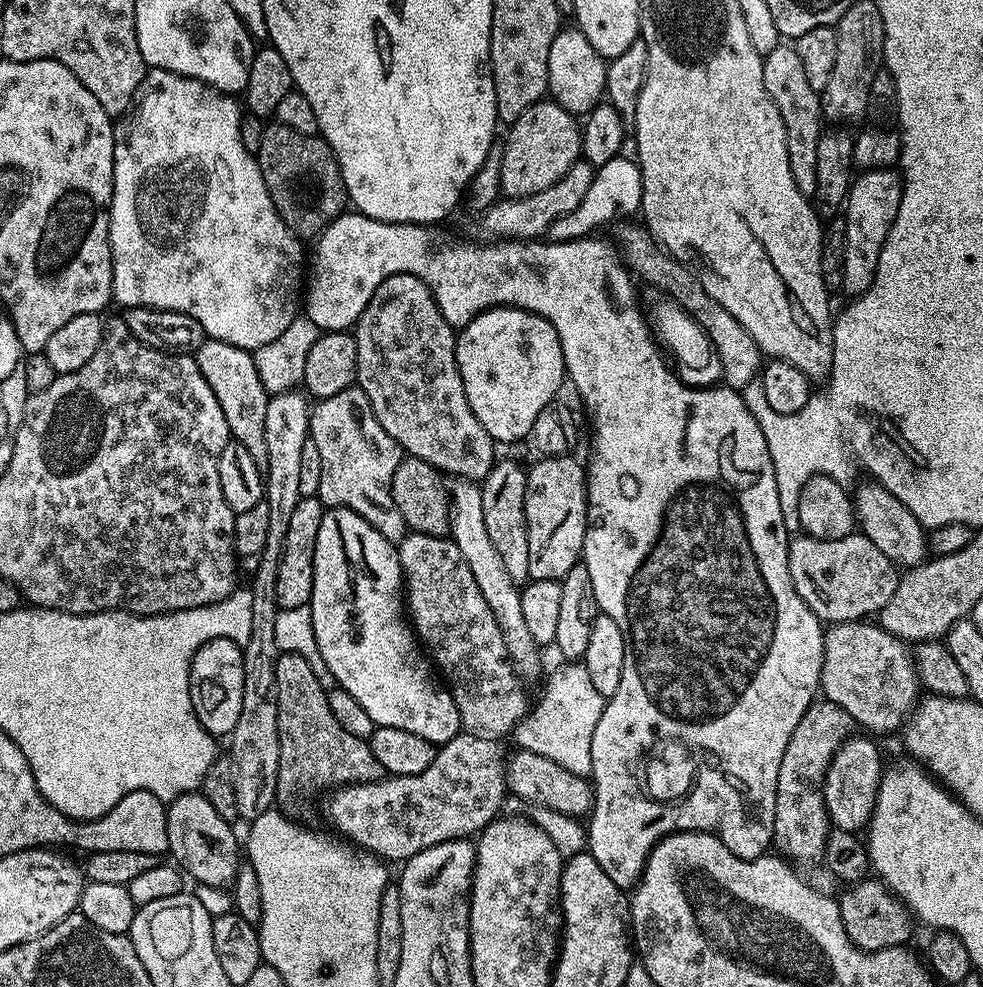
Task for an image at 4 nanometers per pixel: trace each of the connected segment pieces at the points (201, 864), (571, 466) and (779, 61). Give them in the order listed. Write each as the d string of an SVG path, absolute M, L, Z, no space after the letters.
M197 790L182 794L167 805L166 838L171 859L189 877L208 888L224 888L236 881L238 866L242 863L242 844L236 841L233 825Z
M575 455L566 456L540 456L537 464L533 468L527 469L528 477L526 478L526 532L530 541L530 577L534 580L558 580L564 579L566 574L576 564L581 563L584 554L584 539L586 538L586 526L588 525L588 482L586 479L586 468L583 463L580 464L575 460Z
M788 42L774 46L774 50L764 56L762 82L766 82L766 90L772 95L774 106L778 106L778 114L782 114L782 122L786 126L786 152L790 154L790 172L794 174L794 182L804 196L815 197L818 182L818 142L822 135L820 124L824 120L821 93L810 86L802 61L798 58L798 50Z

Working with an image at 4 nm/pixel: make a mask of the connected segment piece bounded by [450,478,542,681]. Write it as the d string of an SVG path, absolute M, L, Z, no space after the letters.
M459 478L451 481L450 538L456 543L458 550L462 550L462 558L466 558L466 566L470 566L470 574L474 574L474 582L478 582L478 590L482 590L482 598L486 598L502 630L508 658L516 670L516 675L525 681L536 679L539 681L542 648L530 635L530 629L526 626L526 618L522 614L521 585L516 584L514 578L510 578L506 565L502 563L502 557L498 555L498 549L490 540L489 531L486 530L486 521L482 518L482 494L479 483Z

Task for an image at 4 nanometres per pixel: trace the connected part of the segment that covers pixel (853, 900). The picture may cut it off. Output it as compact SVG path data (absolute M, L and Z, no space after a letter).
M865 878L845 890L846 892L838 896L838 903L842 926L854 946L858 946L863 952L877 952L887 948L899 948L909 943L914 917L904 901L891 891L883 880Z

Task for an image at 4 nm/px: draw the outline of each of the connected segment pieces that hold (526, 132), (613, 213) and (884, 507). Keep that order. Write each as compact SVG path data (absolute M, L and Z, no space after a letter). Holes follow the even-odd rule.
M551 98L539 100L525 110L515 124L504 144L504 157L500 167L500 191L509 200L526 198L554 186L570 166L581 159L580 134L582 128L577 117L567 112L561 104Z
M621 154L610 158L610 162L604 164L603 170L597 171L594 176L594 194L589 194L582 203L570 214L562 214L558 222L549 226L546 236L551 242L570 242L571 240L582 240L593 235L595 228L608 224L612 219L616 222L625 218L632 218L640 212L642 202L642 174L640 165L635 159ZM624 216L624 217L623 217Z
M875 482L867 483L854 492L859 531L870 538L870 542L874 542L874 546L878 546L878 550L882 550L882 554L886 554L886 558L890 558L893 564L905 569L923 564L930 556L930 540L924 525L918 522L918 518L914 518L914 514L910 514L906 505L894 498L894 494L890 494L890 490Z

